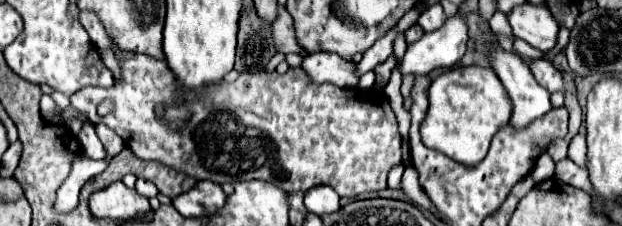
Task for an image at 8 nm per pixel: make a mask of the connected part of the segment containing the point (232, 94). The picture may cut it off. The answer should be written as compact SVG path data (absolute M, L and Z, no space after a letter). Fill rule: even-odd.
M136 53L136 55L130 55L124 63L120 63L120 69L122 69L122 77L124 77L124 85L114 85L112 91L104 91L104 89L98 89L98 87L86 87L84 91L78 91L74 93L70 99L72 99L72 107L76 107L78 111L86 113L88 119L92 123L104 123L108 125L110 129L114 129L122 139L124 139L124 145L130 147L134 151L134 155L138 155L140 159L146 159L146 161L158 161L166 167L172 167L180 173L186 173L194 179L210 179L214 183L238 183L238 181L252 181L252 179L262 179L262 181L272 181L276 183L278 187L282 187L284 191L288 193L294 193L294 191L302 191L306 193L308 189L312 187L318 187L318 185L330 185L340 197L356 197L364 191L382 191L388 187L386 183L386 177L388 177L388 171L392 167L396 167L398 163L402 163L402 153L400 153L400 133L398 133L398 121L396 121L396 115L388 103L388 97L382 93L382 91L376 91L376 89L342 89L342 87L336 87L332 83L314 83L308 73L302 69L302 67L290 67L286 73L266 73L266 71L260 71L260 73L242 73L236 81L232 83L226 83L226 81L220 81L216 83L214 87L202 87L200 91L184 91L182 97L186 103L178 105L178 107L166 107L168 101L172 97L178 95L178 85L176 85L176 77L172 75L170 67L166 67L164 61L160 59L154 59L154 57L148 57L148 55L142 55L142 53ZM104 99L110 99L114 103L114 111L108 113L106 117L98 117L96 115L96 107L104 101ZM158 103L164 103L164 121L156 121L154 117L154 107ZM188 121L188 127L178 131L178 127Z

